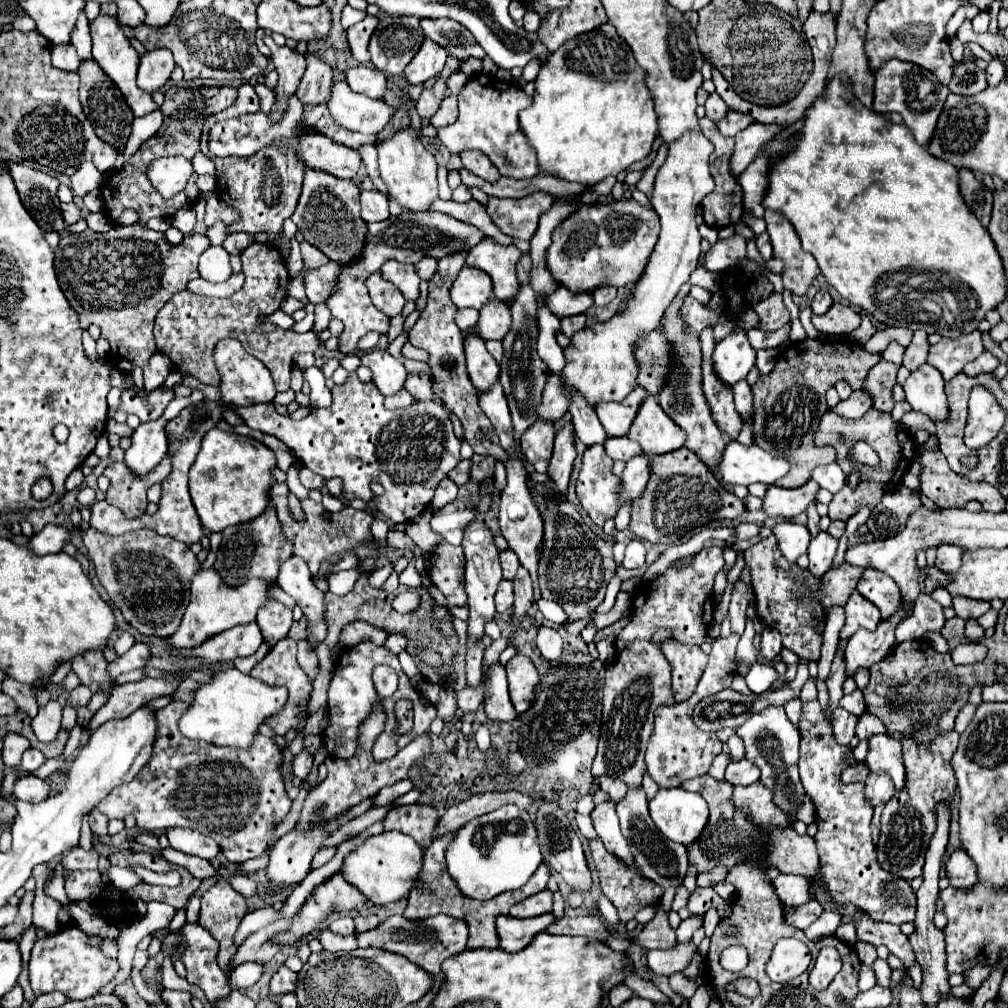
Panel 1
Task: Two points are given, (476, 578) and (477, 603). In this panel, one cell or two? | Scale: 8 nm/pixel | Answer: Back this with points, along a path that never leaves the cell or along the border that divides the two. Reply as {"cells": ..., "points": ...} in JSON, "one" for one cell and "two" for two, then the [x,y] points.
{"cells":"one","points":[[480,591]]}

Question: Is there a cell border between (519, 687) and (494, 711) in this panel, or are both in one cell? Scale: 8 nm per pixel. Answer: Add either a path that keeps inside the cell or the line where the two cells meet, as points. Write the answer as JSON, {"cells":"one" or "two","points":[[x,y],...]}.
{"cells":"two","points":[[505,667],[507,673],[509,694],[512,703],[514,704],[515,710],[520,715]]}

